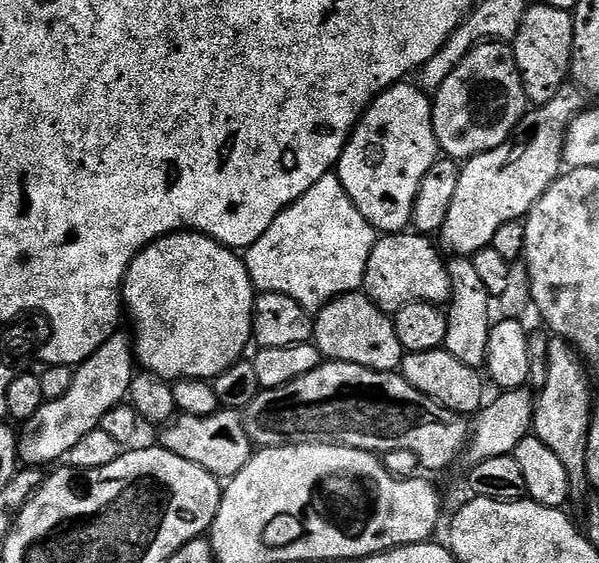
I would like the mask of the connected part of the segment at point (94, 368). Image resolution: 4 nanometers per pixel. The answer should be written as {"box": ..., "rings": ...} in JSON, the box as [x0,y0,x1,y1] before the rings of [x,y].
{"box":[17,333,135,469],"rings":[[[124,333],[112,335],[87,362],[74,370],[71,389],[67,389],[66,395],[48,400],[41,406],[39,413],[35,413],[35,417],[20,424],[17,437],[18,460],[25,467],[38,469],[48,468],[64,460],[81,438],[100,428],[108,411],[126,402],[134,374],[135,352],[130,336]]]}

